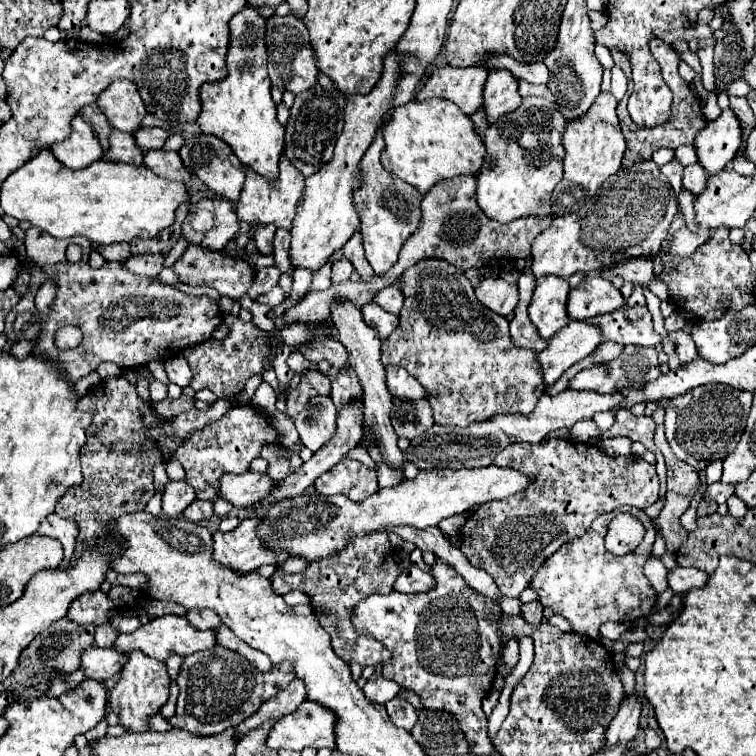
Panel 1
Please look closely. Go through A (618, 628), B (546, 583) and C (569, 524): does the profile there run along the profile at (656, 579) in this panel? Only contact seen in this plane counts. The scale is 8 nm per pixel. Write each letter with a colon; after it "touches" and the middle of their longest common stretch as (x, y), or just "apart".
A: apart
B: touches (646, 577)
C: apart

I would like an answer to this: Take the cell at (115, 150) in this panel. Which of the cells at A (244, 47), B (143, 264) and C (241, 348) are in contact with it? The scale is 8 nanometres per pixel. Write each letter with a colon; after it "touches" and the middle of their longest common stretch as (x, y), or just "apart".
A: apart
B: apart
C: apart

